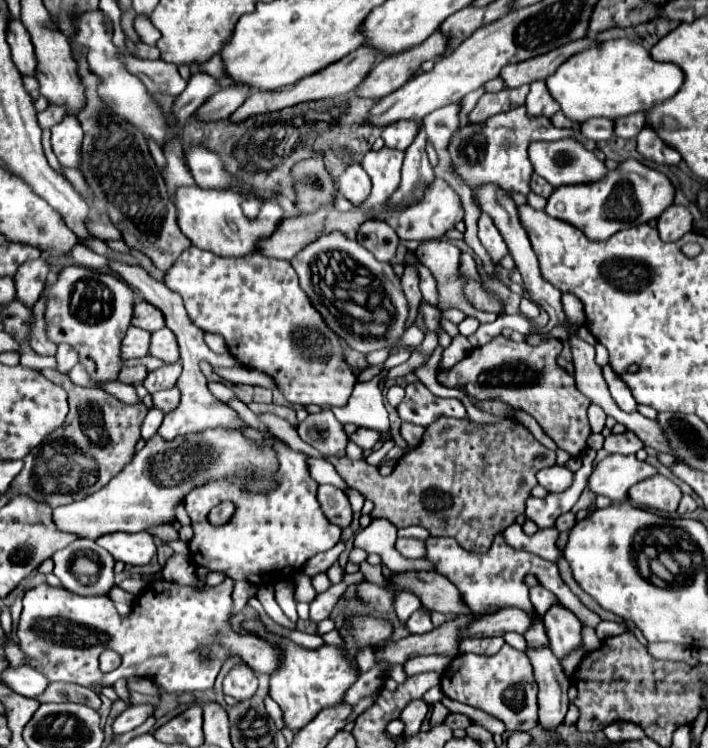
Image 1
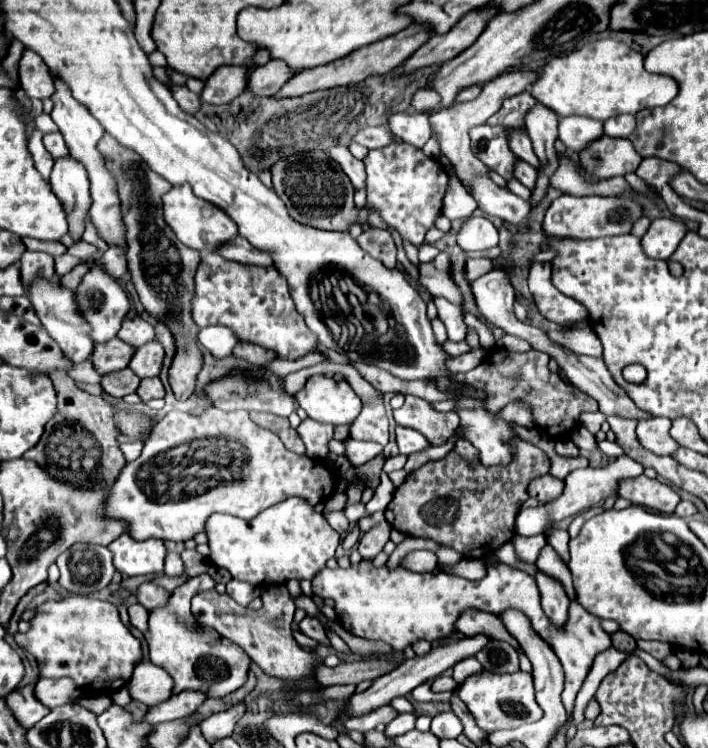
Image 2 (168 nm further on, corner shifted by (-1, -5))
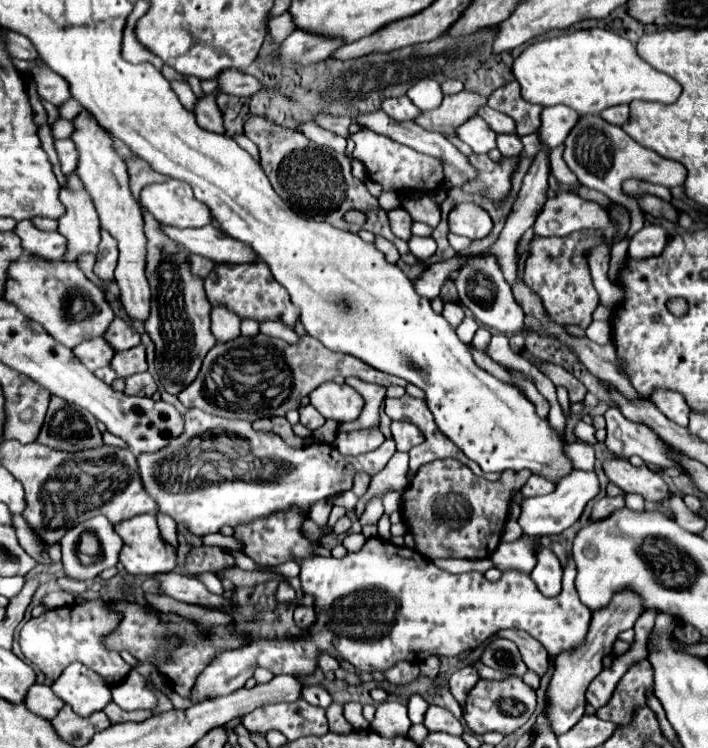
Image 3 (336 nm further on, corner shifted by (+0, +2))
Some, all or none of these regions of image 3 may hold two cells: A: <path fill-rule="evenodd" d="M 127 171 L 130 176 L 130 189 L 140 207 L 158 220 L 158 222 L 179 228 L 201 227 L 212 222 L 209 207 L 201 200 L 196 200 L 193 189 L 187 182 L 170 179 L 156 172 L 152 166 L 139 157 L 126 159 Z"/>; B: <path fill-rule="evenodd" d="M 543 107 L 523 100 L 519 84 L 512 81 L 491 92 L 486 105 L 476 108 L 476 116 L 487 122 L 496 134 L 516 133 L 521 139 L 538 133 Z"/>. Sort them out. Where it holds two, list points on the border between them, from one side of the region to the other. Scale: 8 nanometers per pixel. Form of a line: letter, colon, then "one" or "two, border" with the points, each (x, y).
A: two, border (169, 179), (145, 185), (140, 190), (138, 198)
B: two, border (486, 105), (506, 113), (514, 121), (516, 132)

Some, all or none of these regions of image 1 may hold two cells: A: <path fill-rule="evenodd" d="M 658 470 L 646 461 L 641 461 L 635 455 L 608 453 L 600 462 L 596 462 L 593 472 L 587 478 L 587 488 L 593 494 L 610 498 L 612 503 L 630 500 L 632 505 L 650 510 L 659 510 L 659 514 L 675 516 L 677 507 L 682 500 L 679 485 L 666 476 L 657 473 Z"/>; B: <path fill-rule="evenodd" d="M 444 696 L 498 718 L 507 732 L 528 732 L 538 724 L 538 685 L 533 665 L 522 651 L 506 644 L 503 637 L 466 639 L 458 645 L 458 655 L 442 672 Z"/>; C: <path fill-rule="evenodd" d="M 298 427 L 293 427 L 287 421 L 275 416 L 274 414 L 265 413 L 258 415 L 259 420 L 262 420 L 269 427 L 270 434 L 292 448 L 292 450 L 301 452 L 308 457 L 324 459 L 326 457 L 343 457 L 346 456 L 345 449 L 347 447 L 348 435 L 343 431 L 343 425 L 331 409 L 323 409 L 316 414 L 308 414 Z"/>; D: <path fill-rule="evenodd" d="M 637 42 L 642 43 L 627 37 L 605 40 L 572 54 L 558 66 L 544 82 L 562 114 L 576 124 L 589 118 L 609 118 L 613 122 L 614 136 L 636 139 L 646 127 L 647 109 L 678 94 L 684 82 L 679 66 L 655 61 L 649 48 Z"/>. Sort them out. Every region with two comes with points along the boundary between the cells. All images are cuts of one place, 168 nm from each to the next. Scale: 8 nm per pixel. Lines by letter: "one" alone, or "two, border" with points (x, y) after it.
A: two, border (656, 473), (635, 483), (626, 492), (628, 498)
B: two, border (505, 642), (496, 653), (490, 655), (471, 652), (458, 653)
C: two, border (297, 428), (298, 435), (304, 441), (314, 446), (325, 457)
D: two, border (644, 113), (642, 111), (634, 111), (627, 115), (615, 117), (612, 120)

